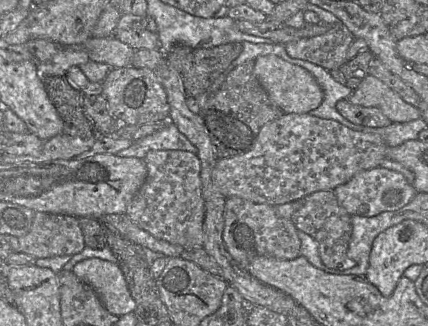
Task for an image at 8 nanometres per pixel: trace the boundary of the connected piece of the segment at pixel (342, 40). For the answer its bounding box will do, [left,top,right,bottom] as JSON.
[285,25,354,71]

